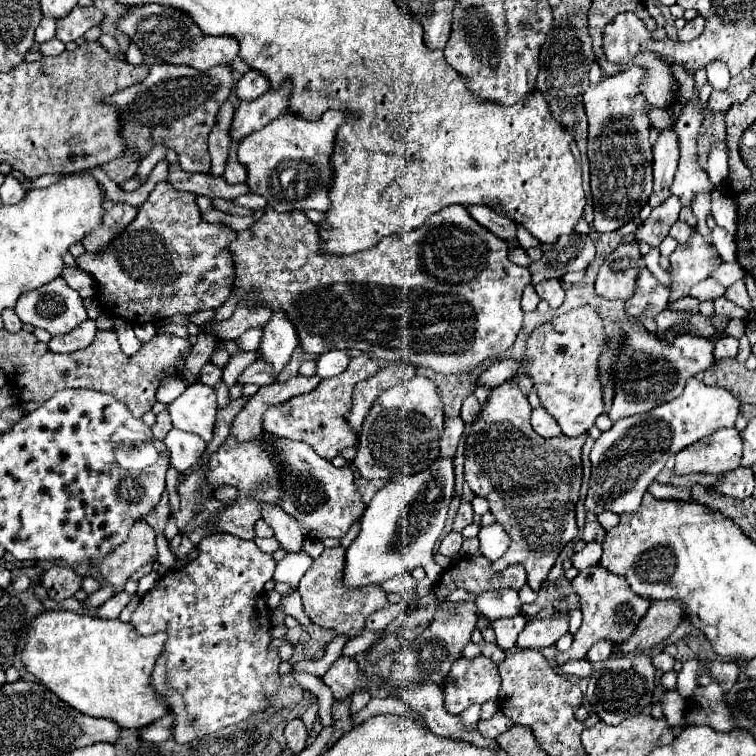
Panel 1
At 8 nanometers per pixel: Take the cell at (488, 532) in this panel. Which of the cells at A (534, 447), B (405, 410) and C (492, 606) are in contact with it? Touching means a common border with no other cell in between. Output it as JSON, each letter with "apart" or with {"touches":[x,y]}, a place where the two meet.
{"A":{"touches":[509,542]},"B":"apart","C":"apart"}

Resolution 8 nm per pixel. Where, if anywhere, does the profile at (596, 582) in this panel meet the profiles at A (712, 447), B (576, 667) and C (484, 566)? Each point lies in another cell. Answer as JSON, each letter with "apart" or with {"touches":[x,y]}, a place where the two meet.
{"A":"apart","B":{"touches":[571,659]},"C":"apart"}

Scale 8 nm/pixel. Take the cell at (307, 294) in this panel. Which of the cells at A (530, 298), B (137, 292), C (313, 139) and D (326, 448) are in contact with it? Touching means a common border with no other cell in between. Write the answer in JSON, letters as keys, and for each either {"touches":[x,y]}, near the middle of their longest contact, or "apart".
{"A":{"touches":[521,298]},"B":{"touches":[231,260]},"C":{"touches":[288,211]},"D":{"touches":[371,356]}}

